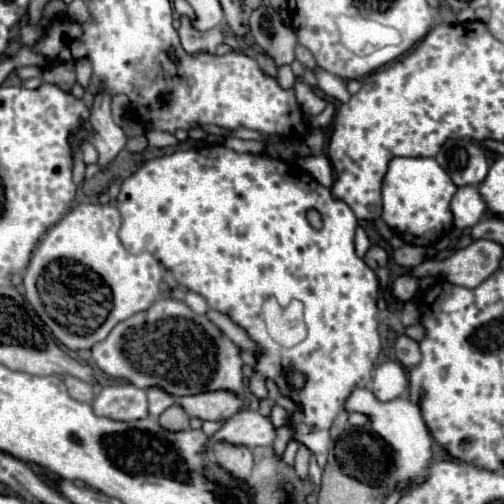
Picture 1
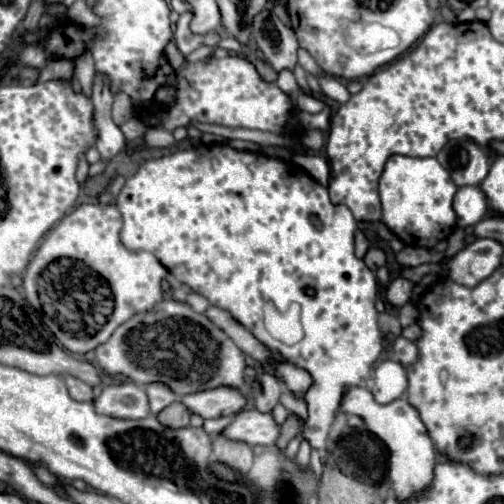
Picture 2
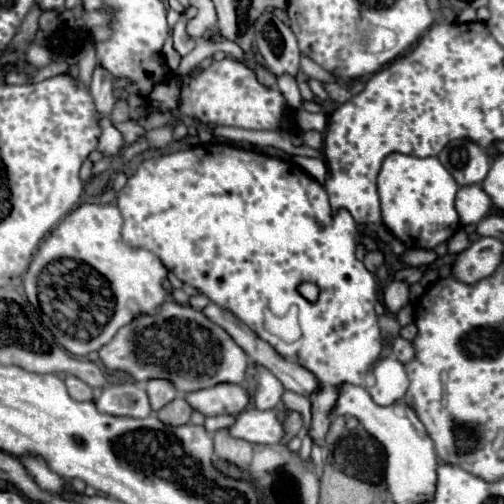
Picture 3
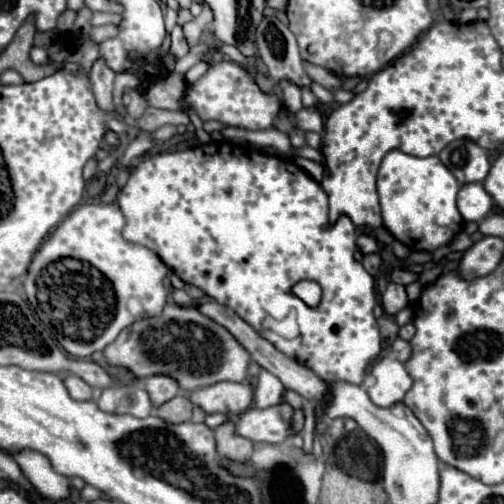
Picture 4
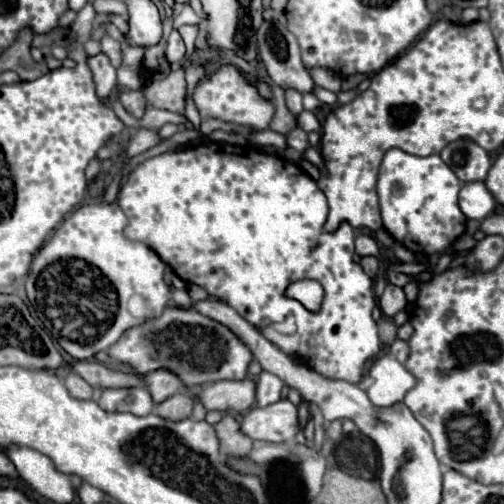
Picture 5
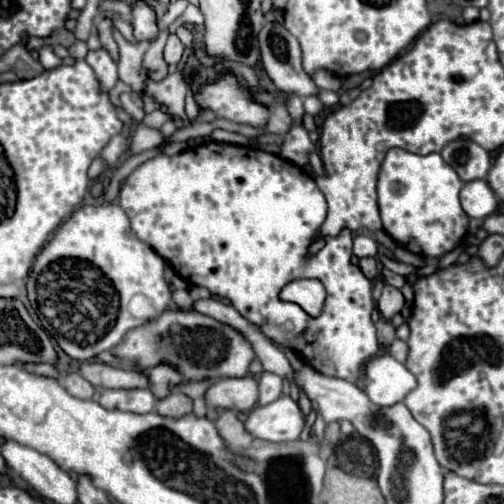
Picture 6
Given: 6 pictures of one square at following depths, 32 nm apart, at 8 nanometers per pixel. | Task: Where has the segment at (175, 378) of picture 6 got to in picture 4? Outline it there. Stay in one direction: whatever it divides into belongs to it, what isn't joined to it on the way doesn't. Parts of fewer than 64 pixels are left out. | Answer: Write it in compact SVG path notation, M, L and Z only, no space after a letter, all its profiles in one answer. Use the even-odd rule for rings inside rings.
M150 376L142 384L144 384L146 392L150 394L150 400L152 400L154 408L160 408L162 404L166 404L168 400L172 400L174 396L180 394L180 388L178 388L176 380L168 378L168 376Z

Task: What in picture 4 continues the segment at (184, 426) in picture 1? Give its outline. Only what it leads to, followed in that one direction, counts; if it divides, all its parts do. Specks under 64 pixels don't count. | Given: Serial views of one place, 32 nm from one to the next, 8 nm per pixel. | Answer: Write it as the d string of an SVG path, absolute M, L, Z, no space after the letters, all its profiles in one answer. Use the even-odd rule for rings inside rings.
M176 396L172 398L170 402L162 404L160 408L154 410L154 414L158 418L162 418L164 422L170 422L170 424L182 424L182 422L188 422L190 416L192 416L192 402L186 398L186 396Z

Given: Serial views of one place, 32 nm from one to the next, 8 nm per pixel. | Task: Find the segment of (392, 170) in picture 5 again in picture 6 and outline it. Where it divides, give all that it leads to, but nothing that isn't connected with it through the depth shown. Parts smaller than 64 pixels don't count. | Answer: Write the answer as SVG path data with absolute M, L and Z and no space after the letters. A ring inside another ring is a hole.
M392 148L380 168L378 176L378 206L384 230L406 250L440 258L454 250L468 232L470 218L460 208L460 188L464 182L444 164L440 154L412 154L402 148Z

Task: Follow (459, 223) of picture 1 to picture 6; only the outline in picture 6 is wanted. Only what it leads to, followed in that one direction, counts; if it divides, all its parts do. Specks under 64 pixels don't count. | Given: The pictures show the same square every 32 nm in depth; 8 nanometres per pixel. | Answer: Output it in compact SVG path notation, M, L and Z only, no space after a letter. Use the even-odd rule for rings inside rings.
M472 180L472 182L464 184L464 188L460 190L460 204L462 204L462 210L470 218L484 220L486 216L496 212L498 198L488 188L486 180Z

